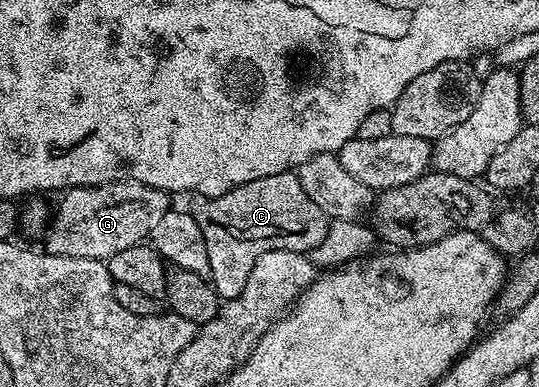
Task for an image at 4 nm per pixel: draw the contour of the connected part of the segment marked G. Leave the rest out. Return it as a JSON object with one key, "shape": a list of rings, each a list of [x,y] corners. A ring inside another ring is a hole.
{"shape":[[[105,182],[103,186],[77,186],[65,191],[44,235],[45,249],[66,257],[109,260],[124,248],[145,243],[160,216],[172,209],[171,195],[139,182]]]}

